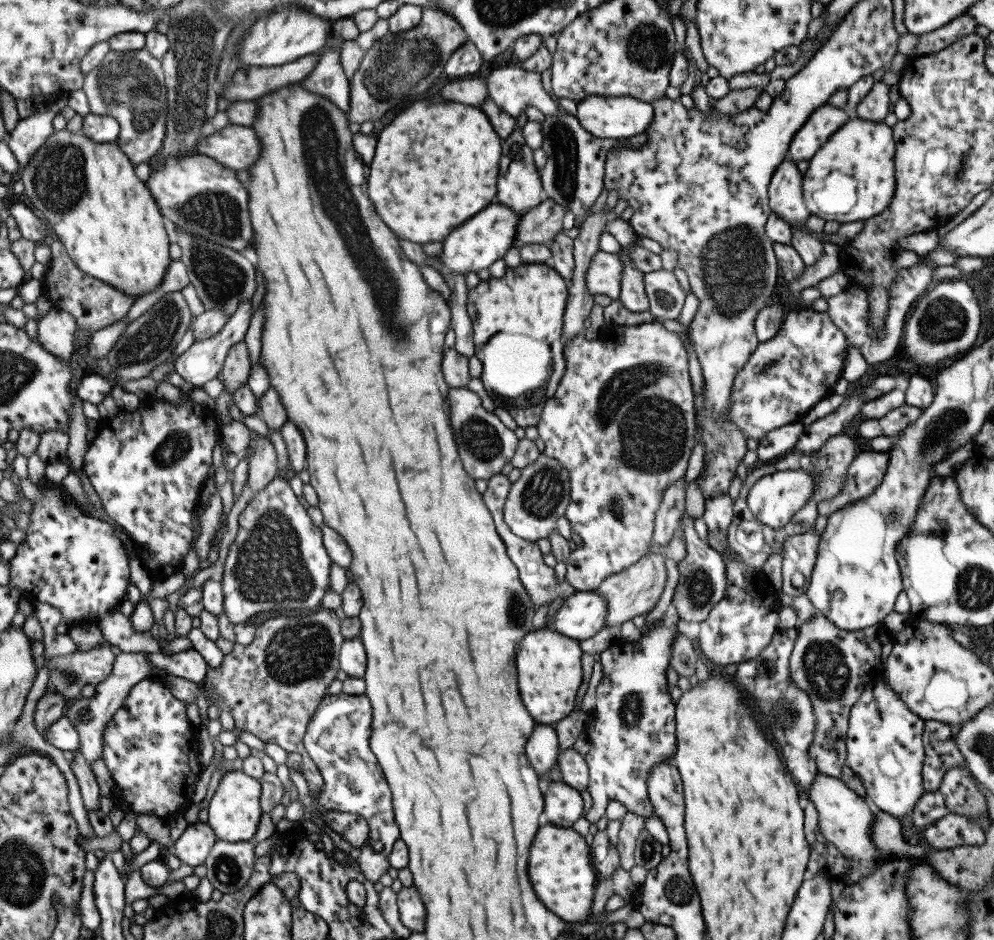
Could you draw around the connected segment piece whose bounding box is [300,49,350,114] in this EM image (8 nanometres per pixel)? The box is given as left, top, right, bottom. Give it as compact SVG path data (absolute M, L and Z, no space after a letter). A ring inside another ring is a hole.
M327 49L320 54L313 71L300 82L301 87L334 102L345 114L348 111L349 84L340 66L339 50Z

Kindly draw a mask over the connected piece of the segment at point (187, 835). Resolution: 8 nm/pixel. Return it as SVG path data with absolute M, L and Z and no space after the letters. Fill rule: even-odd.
M196 821L186 825L181 836L174 841L169 854L191 867L201 865L216 840L215 833L207 823Z

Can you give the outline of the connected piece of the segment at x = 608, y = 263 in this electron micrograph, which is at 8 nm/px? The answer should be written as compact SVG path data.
M598 250L592 257L585 271L585 284L589 294L605 294L611 300L618 298L622 264L618 253Z

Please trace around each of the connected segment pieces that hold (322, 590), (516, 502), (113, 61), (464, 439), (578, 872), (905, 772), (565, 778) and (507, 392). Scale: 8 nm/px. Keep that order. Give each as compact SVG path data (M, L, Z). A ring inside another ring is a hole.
M278 476L263 491L251 498L238 516L237 533L229 545L221 578L222 612L231 624L245 623L257 612L267 610L303 610L320 606L323 595L330 589L331 560L322 545L322 532L305 513L289 484Z
M541 453L531 464L521 468L520 472L519 478L510 484L502 515L504 523L515 536L535 543L539 538L546 538L555 528L557 518L564 516L569 501L569 476L557 460Z
M144 48L134 51L110 50L97 67L83 76L81 90L86 96L89 113L112 116L118 122L120 129L114 143L132 165L148 162L161 148L165 134L166 89L160 59L150 56Z
M467 387L450 388L446 399L457 454L467 476L473 480L489 480L500 474L500 470L510 462L516 450L518 440L515 434L505 428L492 412L485 412L479 396L467 390Z
M551 824L538 826L527 856L527 876L541 904L555 916L559 916L561 921L589 921L593 882L598 878L591 866L590 848L583 837L571 827L563 828Z
M879 673L850 708L845 762L859 778L865 789L864 798L873 808L898 818L910 813L924 793L920 773L924 759L923 727L924 720L895 696L891 687L879 679Z
M573 747L558 751L556 765L561 773L561 781L571 788L586 790L588 781L588 768L584 756L577 753Z
M521 263L516 267L507 267L505 272L499 278L489 276L486 280L480 280L478 284L466 291L466 313L471 320L472 326L472 341L474 344L474 355L482 364L482 371L479 380L482 382L483 388L488 392L488 395L494 400L495 407L504 408L513 418L517 427L524 429L525 427L537 424L539 414L541 414L542 406L553 396L559 379L563 376L565 368L563 360L563 347L561 342L562 333L562 316L566 303L568 292L564 278L555 272L550 263Z

